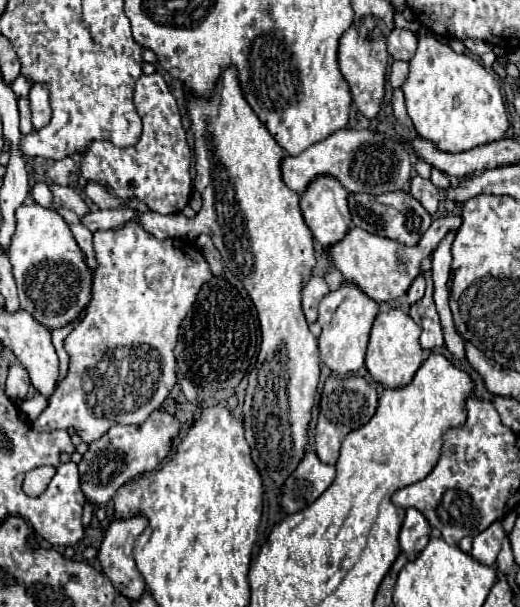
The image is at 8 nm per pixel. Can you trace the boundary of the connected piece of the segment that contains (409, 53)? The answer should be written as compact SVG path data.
M394 29L388 37L388 53L394 59L410 61L416 53L416 45L418 45L418 37L408 29Z

